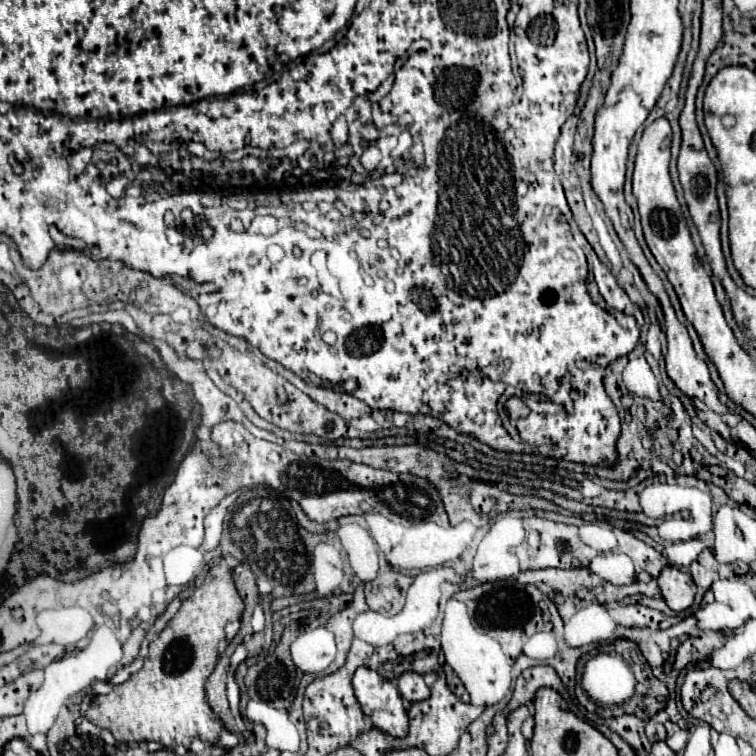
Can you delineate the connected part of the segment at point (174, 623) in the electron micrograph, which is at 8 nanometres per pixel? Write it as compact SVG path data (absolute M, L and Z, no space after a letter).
M225 562L211 566L207 578L195 588L193 596L183 600L179 612L155 642L149 644L149 656L139 672L125 684L115 686L105 696L95 696L85 718L97 728L109 730L117 742L159 742L165 748L173 744L191 746L195 738L215 744L223 722L205 700L205 680L215 670L219 642L225 640L225 626L239 620L243 600L235 588L231 570Z

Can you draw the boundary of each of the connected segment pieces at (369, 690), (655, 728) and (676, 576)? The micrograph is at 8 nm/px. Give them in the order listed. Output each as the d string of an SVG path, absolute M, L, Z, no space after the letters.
M357 668L353 690L363 714L371 718L377 730L393 738L403 738L407 734L407 712L403 710L399 690L389 680L369 668Z
M649 720L647 722L647 728L645 728L645 734L647 734L647 738L649 738L649 742L659 742L659 740L665 740L665 726L663 724L657 724L657 722L653 722L653 720Z
M669 566L661 572L659 588L661 588L661 594L667 602L667 606L675 612L685 612L693 604L693 598L697 592L693 578L685 572L677 570L675 566Z

